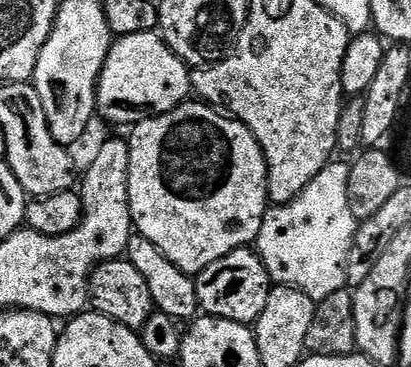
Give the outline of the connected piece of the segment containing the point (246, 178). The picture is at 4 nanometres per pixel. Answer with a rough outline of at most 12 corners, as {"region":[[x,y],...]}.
{"region":[[200,100],[132,127],[130,216],[184,274],[256,243],[263,152]]}

